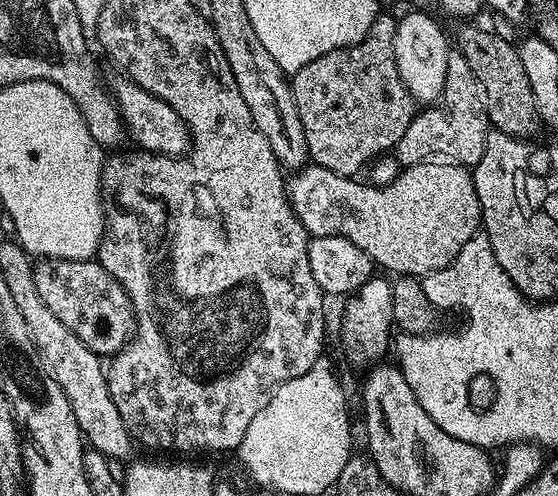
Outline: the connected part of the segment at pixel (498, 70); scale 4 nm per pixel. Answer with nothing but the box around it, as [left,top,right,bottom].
[457,22,537,134]

